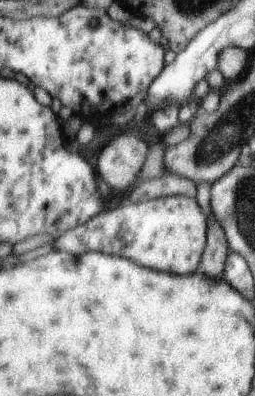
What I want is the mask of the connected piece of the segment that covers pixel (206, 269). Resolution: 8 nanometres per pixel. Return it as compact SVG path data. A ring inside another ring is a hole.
M213 212L208 216L208 235L206 237L208 237L206 249L202 255L202 263L199 263L199 271L212 279L223 279L229 245L224 229L216 221Z

